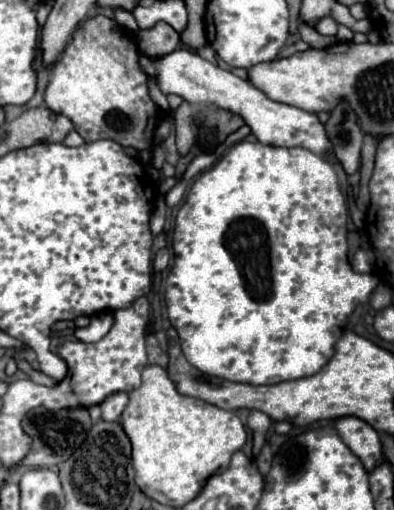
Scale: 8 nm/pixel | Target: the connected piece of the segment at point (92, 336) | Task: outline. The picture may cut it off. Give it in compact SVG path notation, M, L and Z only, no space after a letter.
M111 311L97 313L97 315L91 317L91 323L87 327L75 331L75 337L79 341L85 341L85 343L95 343L95 341L103 339L109 333L111 325L113 325L113 313Z

